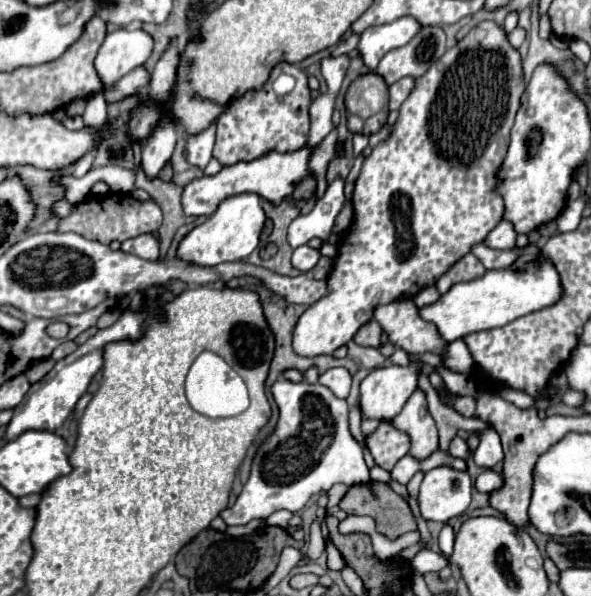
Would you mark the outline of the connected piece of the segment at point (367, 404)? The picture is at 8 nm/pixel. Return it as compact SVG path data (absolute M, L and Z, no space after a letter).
M410 361L406 367L390 365L374 369L360 385L360 409L366 419L396 417L408 397L418 387L422 363Z

